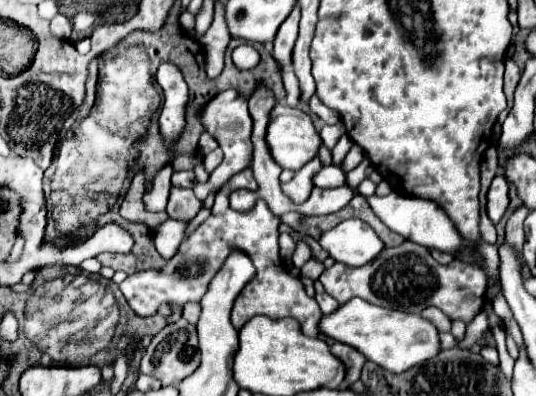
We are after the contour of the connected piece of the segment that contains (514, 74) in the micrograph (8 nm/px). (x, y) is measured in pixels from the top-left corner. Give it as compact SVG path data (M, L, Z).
M508 58L506 60L506 74L504 74L504 92L506 92L506 98L508 98L508 108L500 114L500 118L498 118L500 122L504 122L504 118L510 112L510 106L514 102L514 90L518 86L518 80L520 80L520 66L512 58Z

